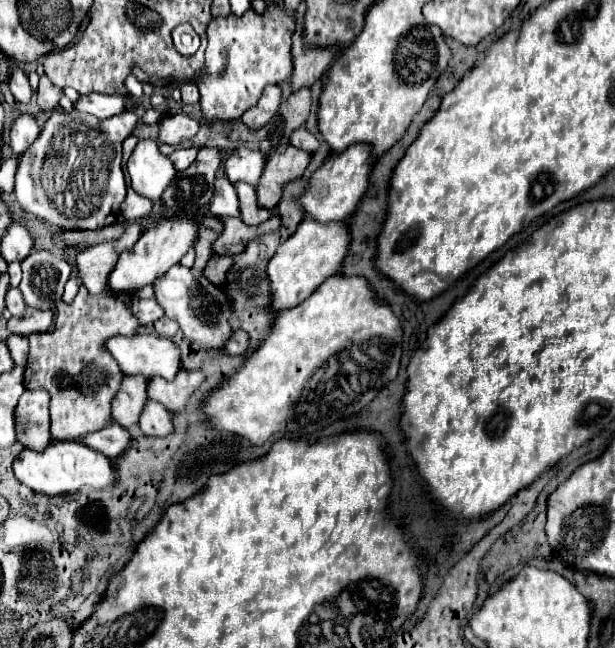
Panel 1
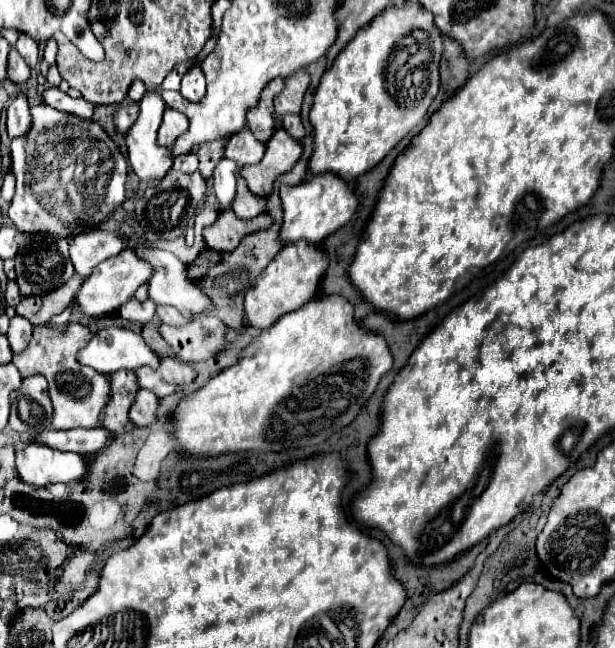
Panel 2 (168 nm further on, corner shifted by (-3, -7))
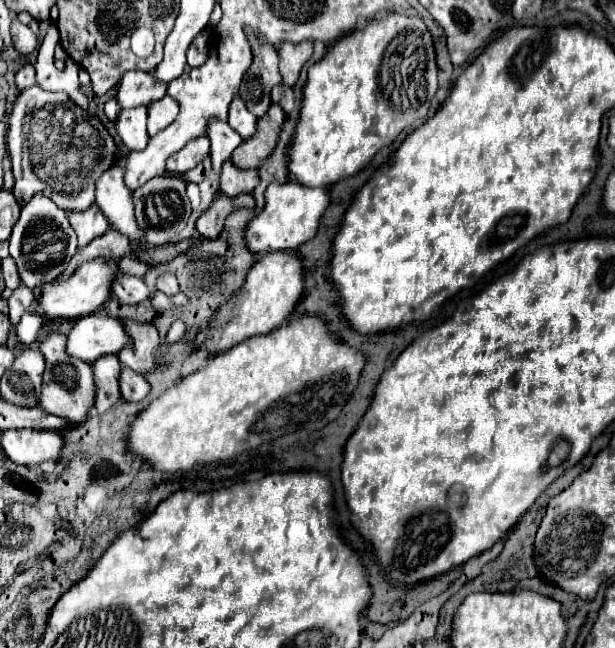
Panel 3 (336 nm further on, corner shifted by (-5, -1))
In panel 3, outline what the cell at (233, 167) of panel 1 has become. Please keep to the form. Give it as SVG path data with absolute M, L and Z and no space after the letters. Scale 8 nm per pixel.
M236 95L230 103L230 117L228 117L230 125L240 133L242 139L248 139L254 135L256 131L256 119L254 115L250 115L250 111L246 111L246 105L242 103L240 95Z

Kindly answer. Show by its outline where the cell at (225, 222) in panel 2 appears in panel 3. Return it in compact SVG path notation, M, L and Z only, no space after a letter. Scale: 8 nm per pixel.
M218 193L214 203L200 215L200 219L196 221L196 231L202 235L202 237L208 237L208 239L216 239L224 227L224 219L230 215L232 209L236 207L254 207L254 199L252 195L248 193L242 193L242 195L236 195L234 199L230 199L228 195L222 195Z

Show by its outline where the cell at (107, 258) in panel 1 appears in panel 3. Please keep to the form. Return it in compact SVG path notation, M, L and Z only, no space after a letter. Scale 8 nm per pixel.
M92 205L86 211L70 211L70 225L78 235L78 247L84 247L94 237L102 235L110 223L102 211L98 211L98 205Z

